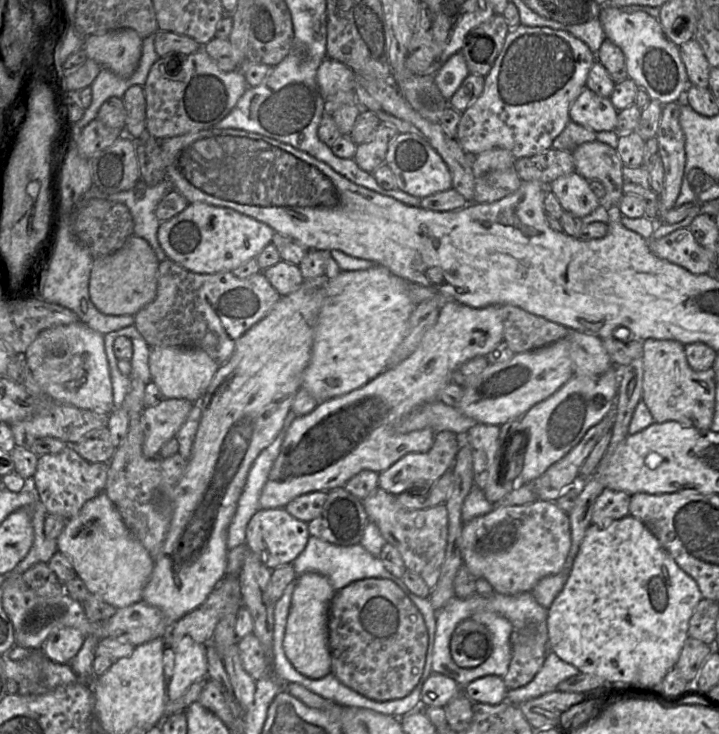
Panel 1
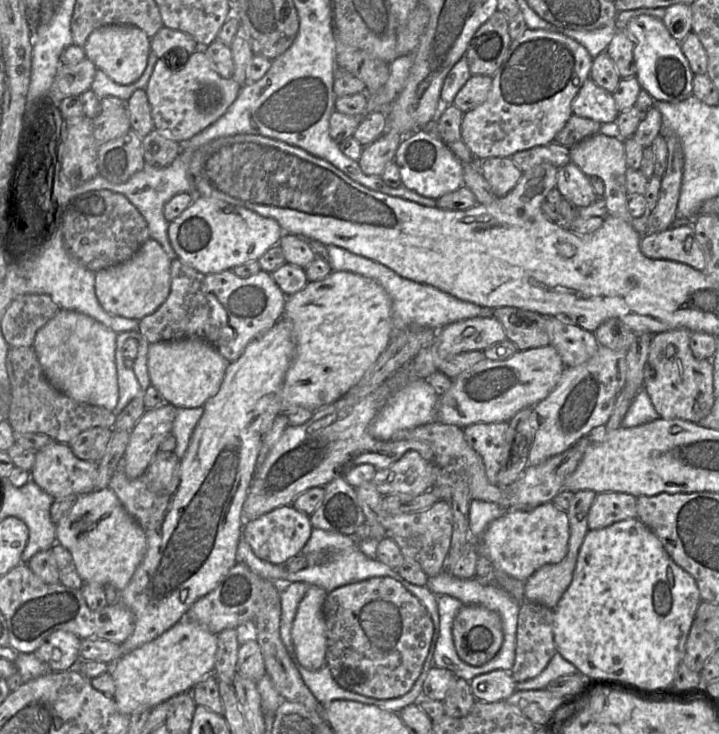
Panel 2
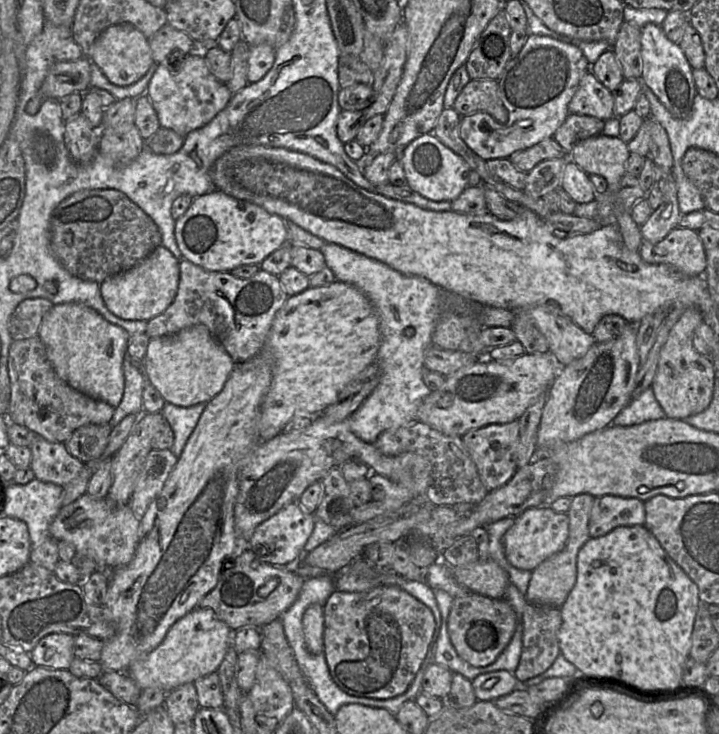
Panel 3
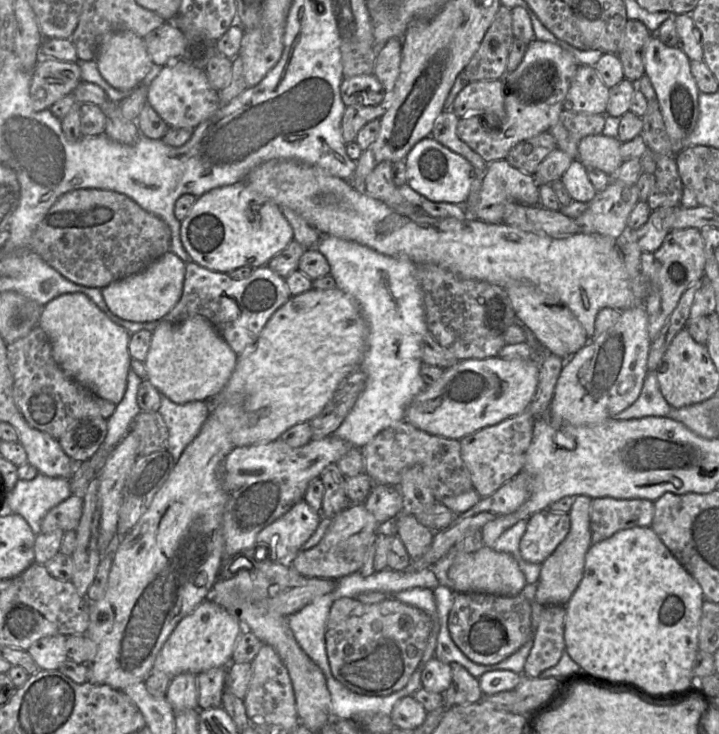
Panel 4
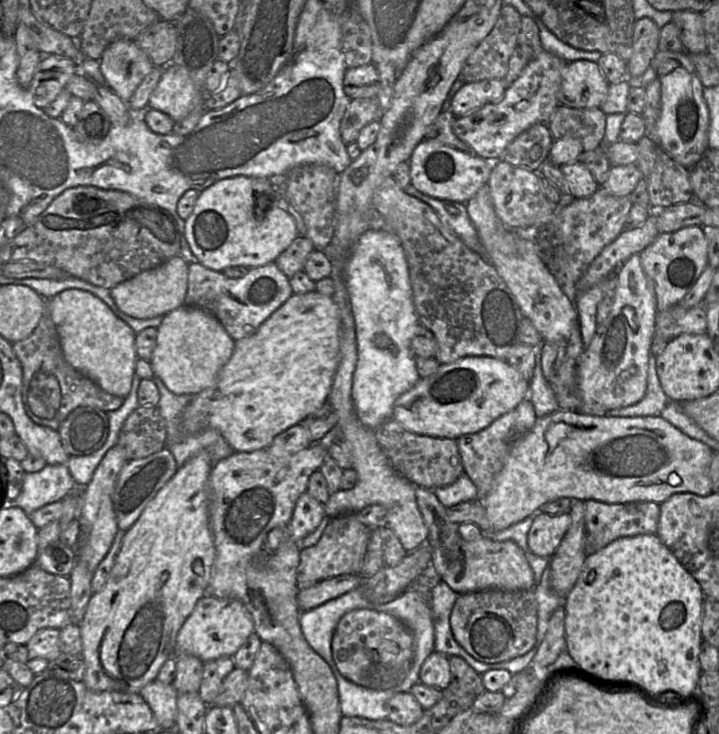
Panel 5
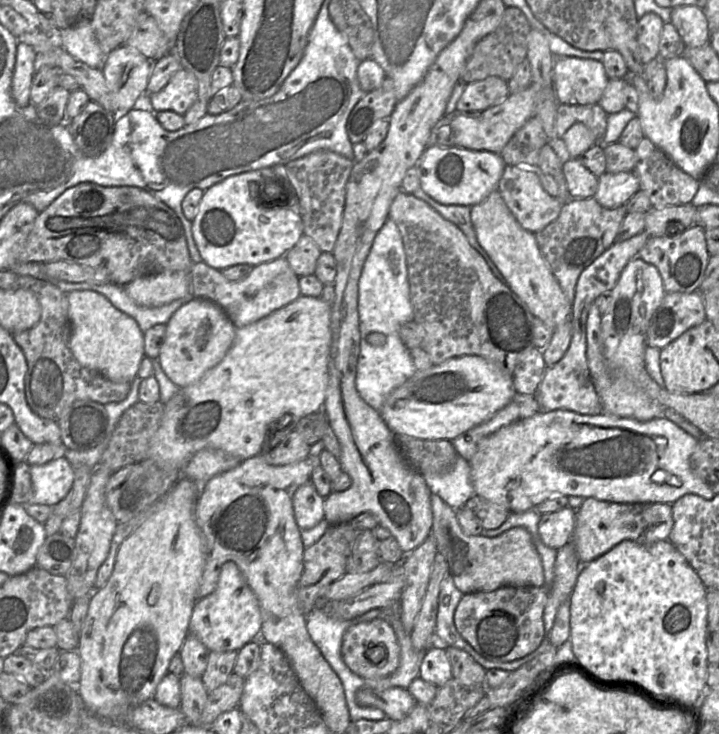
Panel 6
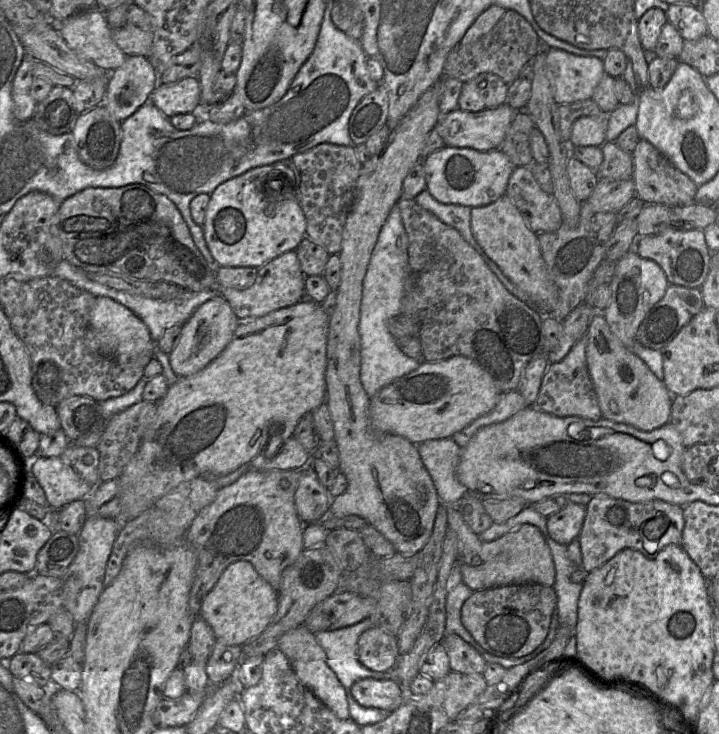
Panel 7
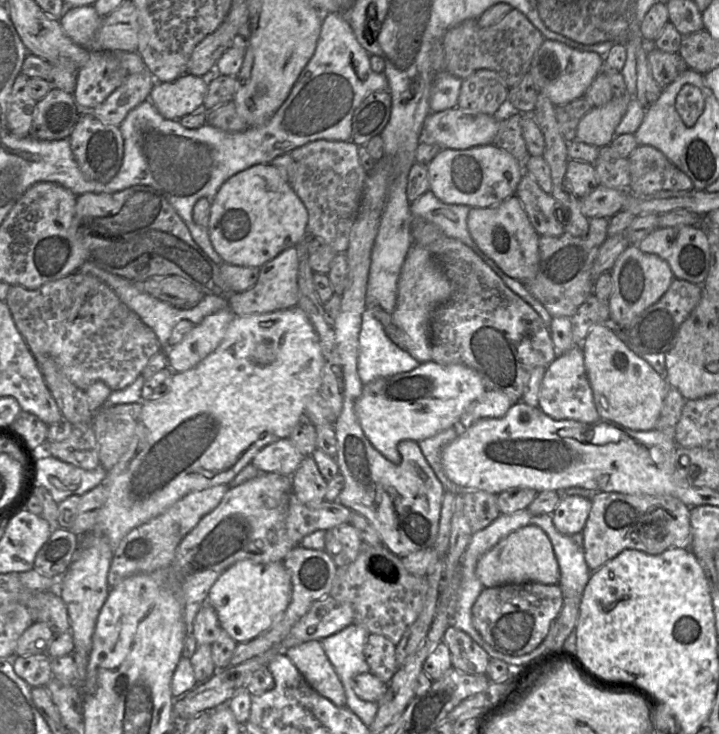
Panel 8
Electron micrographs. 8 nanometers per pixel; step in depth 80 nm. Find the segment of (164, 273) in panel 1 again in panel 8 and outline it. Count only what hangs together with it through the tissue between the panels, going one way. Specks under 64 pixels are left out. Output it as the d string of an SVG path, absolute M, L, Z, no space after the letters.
M291 247L281 252L262 267L257 283L249 290L234 293L229 299L229 306L235 316L249 316L270 313L277 310L290 309L298 306L299 258L297 247Z

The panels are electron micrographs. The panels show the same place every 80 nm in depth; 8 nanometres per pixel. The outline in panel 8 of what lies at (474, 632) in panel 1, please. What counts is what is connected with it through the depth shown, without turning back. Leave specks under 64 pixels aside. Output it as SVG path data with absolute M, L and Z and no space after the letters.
M505 584L481 592L472 607L472 624L493 649L506 656L518 657L532 652L542 643L562 606L563 595L558 584Z

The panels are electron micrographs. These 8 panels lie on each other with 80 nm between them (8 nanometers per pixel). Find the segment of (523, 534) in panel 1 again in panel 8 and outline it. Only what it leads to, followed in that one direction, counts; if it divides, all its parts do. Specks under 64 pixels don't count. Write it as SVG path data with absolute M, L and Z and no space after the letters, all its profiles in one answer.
M582 496L563 497L551 514L553 525L560 533L569 536L582 531L591 505L591 500Z

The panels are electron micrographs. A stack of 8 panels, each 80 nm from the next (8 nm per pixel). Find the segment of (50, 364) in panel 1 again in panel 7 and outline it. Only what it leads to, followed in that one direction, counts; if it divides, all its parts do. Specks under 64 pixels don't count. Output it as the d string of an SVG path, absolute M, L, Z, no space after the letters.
M105 296L96 297L85 336L85 345L91 351L113 355L145 354L156 350L156 343L143 320L129 308Z

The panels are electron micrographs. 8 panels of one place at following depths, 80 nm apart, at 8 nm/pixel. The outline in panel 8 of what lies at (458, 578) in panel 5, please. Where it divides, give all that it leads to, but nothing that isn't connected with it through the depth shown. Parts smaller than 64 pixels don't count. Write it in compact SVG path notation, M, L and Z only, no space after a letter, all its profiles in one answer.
M536 525L524 526L499 541L479 558L475 573L485 588L524 582L552 585L558 584L560 579L559 565L550 539Z

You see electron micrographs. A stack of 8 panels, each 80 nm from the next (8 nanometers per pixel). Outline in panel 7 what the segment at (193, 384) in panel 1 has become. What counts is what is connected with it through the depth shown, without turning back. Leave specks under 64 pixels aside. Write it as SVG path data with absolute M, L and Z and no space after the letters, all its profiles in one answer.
M221 295L199 306L182 325L178 342L169 353L169 362L174 373L181 378L193 375L207 367L229 345L239 321L229 302Z

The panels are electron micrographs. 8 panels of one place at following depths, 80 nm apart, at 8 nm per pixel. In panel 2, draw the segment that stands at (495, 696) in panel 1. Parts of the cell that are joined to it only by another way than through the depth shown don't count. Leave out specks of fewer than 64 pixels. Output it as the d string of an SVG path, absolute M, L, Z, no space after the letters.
M495 670L473 678L470 687L475 699L488 703L506 701L517 685L510 672Z

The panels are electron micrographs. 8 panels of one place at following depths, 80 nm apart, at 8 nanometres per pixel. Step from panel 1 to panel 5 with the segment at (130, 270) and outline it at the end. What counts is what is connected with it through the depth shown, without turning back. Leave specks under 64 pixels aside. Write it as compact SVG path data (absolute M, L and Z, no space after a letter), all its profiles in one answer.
M174 256L150 270L146 270L110 289L118 309L137 319L165 316L184 305L188 289L189 264L182 256Z

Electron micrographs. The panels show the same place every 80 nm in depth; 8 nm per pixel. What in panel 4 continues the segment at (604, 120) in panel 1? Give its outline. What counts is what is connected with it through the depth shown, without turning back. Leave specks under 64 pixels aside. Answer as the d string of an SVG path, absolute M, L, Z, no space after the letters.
M580 64L571 80L563 107L579 113L606 114L608 99L609 88L596 69Z

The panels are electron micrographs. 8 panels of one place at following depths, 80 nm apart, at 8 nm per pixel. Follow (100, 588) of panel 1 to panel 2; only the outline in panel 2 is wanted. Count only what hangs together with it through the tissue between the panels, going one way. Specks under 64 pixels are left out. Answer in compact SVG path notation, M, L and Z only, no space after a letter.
M110 488L78 496L68 513L56 524L56 542L71 553L73 566L83 584L111 586L118 593L127 586L147 550L144 529Z

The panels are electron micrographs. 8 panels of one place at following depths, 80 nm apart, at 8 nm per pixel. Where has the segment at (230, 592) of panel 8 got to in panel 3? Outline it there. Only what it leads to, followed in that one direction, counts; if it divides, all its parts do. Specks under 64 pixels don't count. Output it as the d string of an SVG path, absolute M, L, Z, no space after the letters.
M199 608L188 612L176 621L163 641L144 657L133 661L125 673L143 690L159 688L165 693L216 672L228 647L232 644L233 631L219 620L212 609Z

